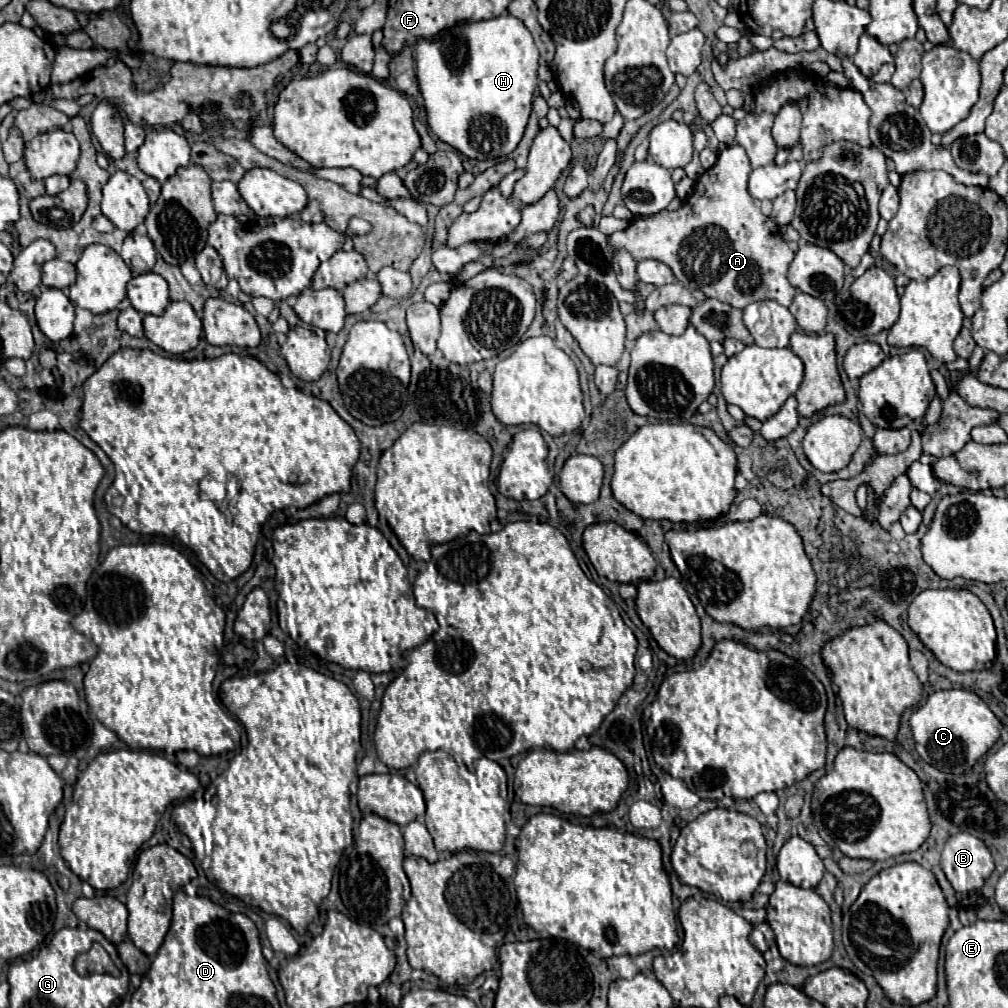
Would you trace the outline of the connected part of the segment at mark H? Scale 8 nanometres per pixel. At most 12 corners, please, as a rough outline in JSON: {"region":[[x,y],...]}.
{"region":[[509,13],[421,39],[431,131],[471,159],[507,157],[539,85]]}

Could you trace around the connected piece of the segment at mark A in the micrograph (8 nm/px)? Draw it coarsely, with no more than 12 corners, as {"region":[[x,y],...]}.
{"region":[[725,147],[675,211],[609,237],[733,307],[789,307],[795,253]]}

